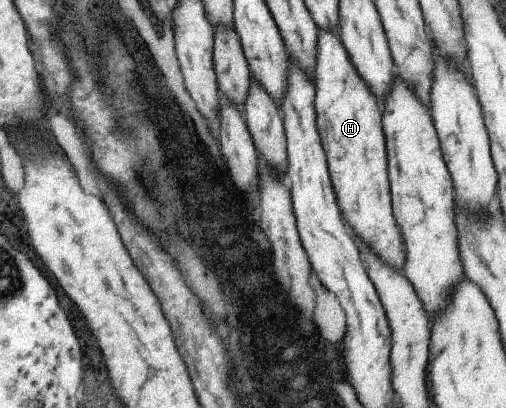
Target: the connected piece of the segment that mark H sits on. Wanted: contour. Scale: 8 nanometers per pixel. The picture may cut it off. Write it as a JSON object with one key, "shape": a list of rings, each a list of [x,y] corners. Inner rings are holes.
{"shape":[[[317,29],[316,63],[314,66],[315,126],[327,158],[327,170],[341,218],[351,226],[353,234],[379,254],[393,270],[403,266],[403,244],[395,226],[389,186],[385,172],[385,146],[379,124],[379,110],[366,83],[355,74],[350,58],[342,47],[337,30]]]}

